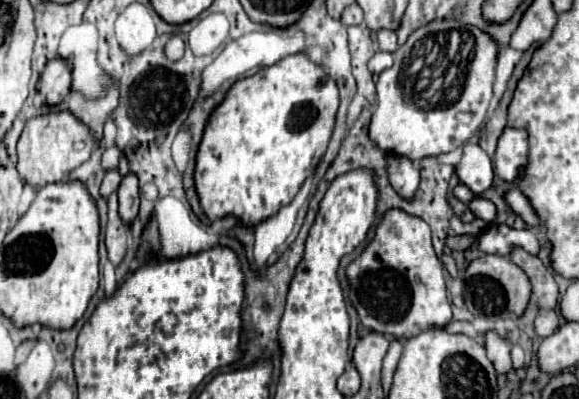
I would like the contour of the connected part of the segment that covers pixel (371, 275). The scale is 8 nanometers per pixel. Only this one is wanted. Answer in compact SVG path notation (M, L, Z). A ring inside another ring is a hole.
M399 208L383 214L373 240L345 268L349 288L355 290L353 306L365 328L389 334L397 340L417 336L431 326L451 322L451 304L447 300L443 264L435 253L429 224Z

